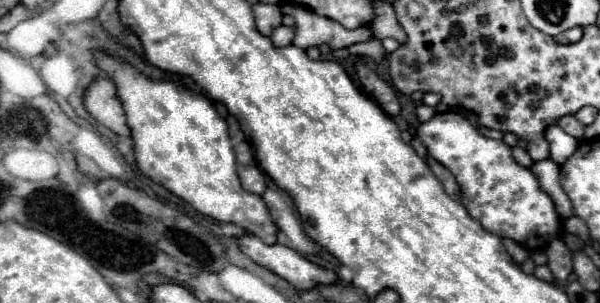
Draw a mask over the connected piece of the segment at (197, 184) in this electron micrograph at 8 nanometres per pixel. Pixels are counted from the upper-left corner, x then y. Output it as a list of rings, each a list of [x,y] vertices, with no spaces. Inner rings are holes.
[[[105,50],[95,52],[95,64],[117,88],[117,96],[127,114],[127,126],[133,138],[135,162],[141,174],[161,184],[195,210],[219,222],[233,222],[259,236],[265,244],[277,242],[277,226],[257,194],[241,188],[235,174],[235,152],[227,132],[227,122],[217,114],[211,100],[185,88],[179,82],[147,78],[133,64]],[[173,140],[195,140],[193,156],[189,148],[169,148]]]

